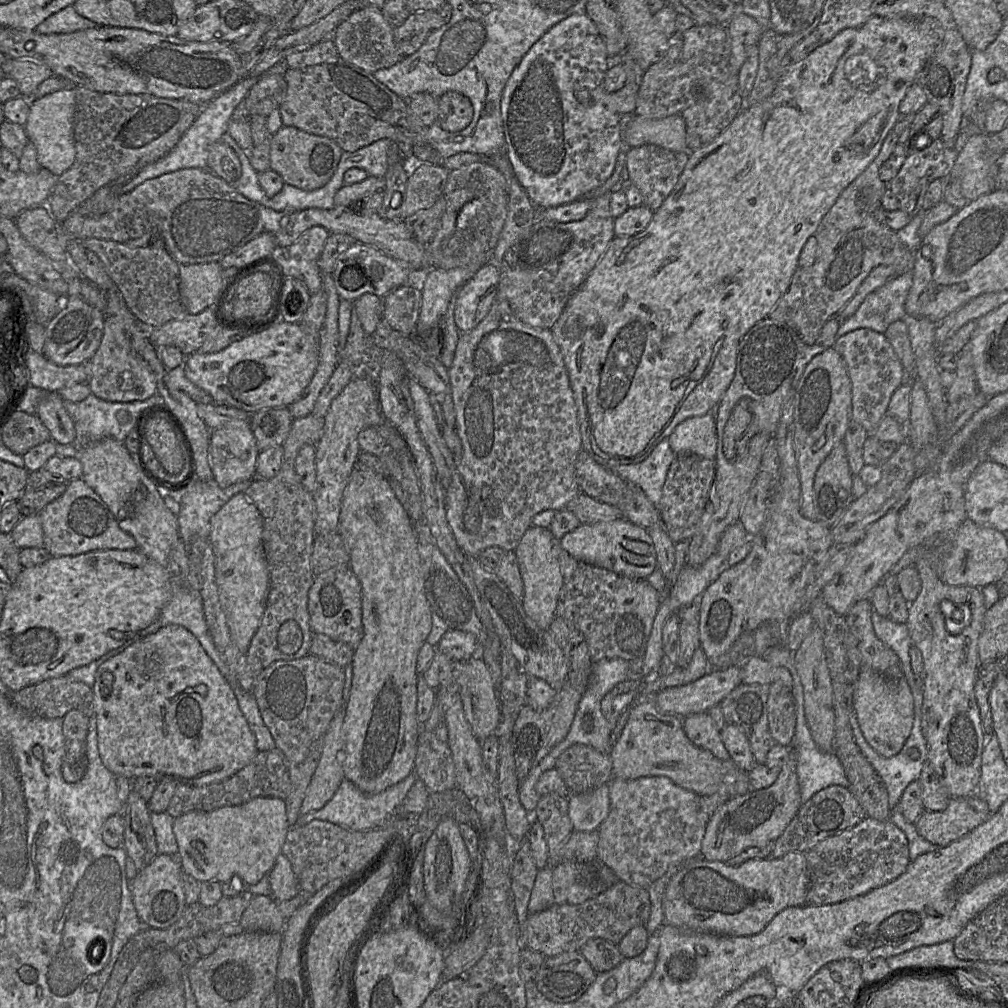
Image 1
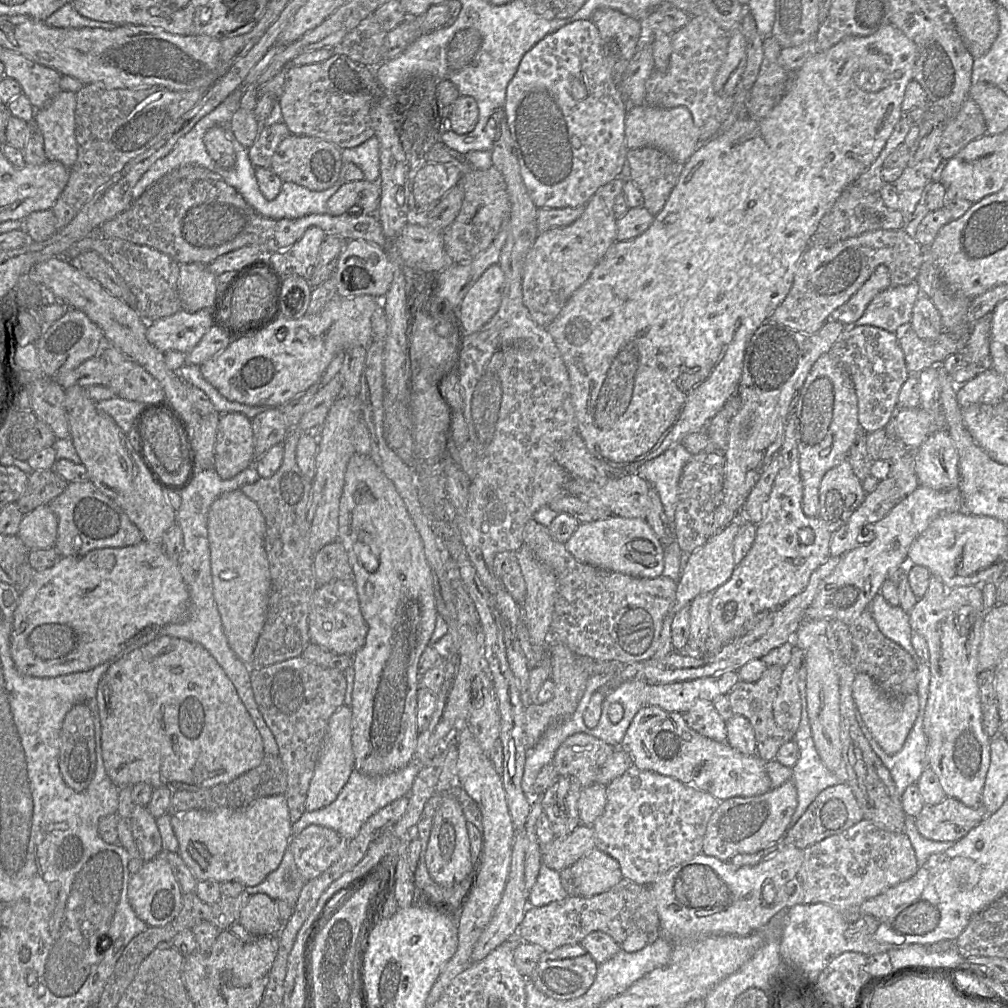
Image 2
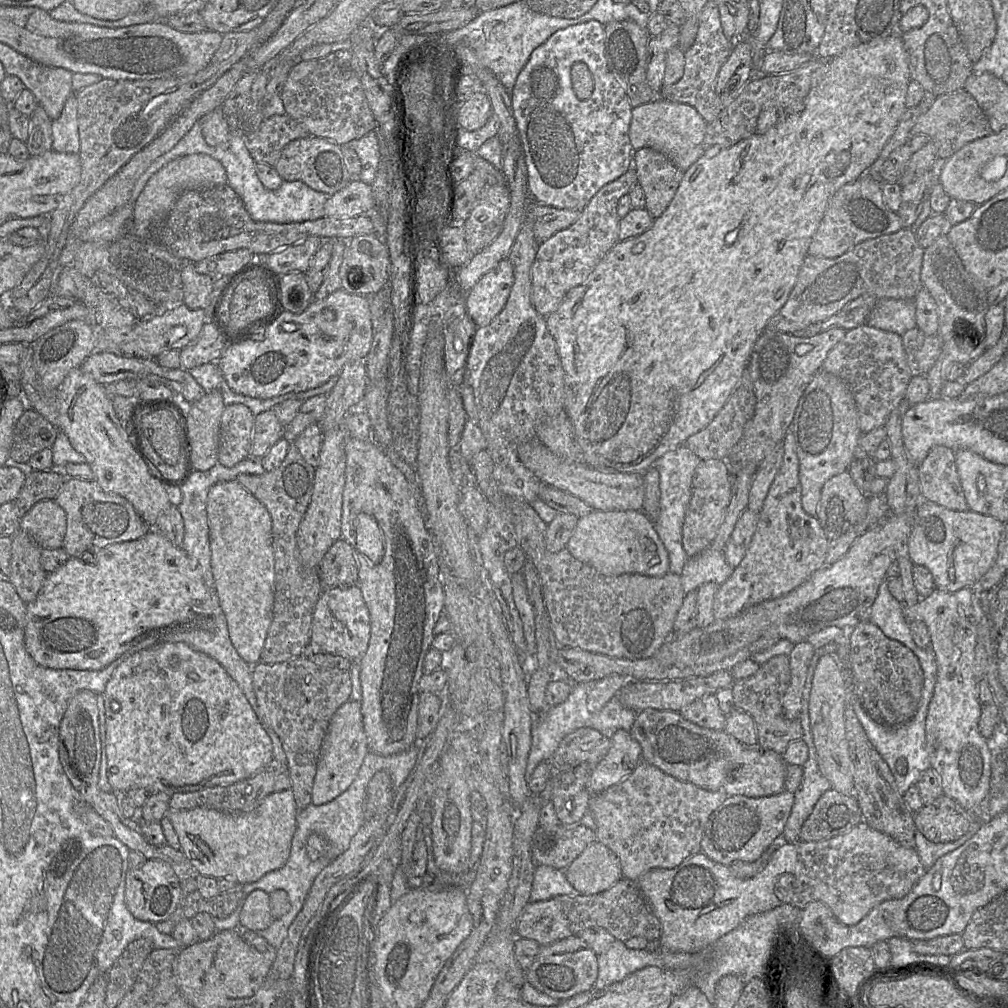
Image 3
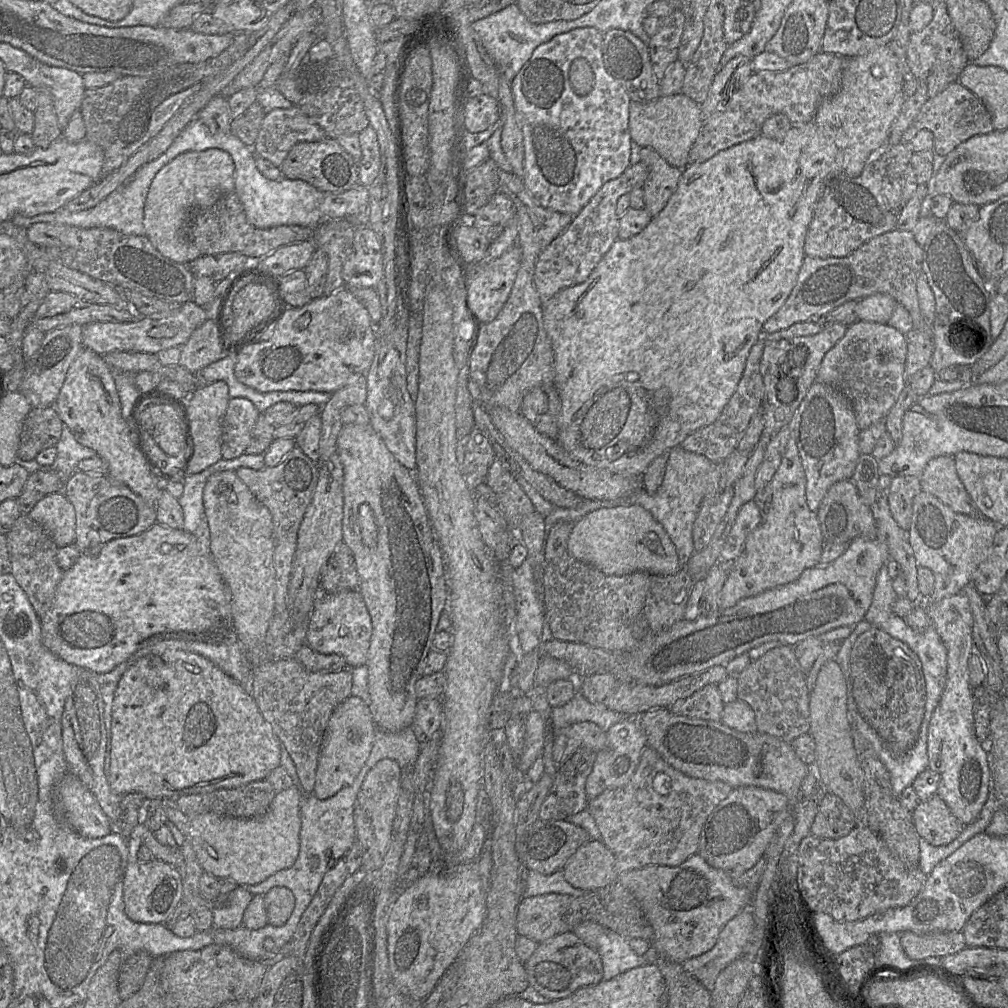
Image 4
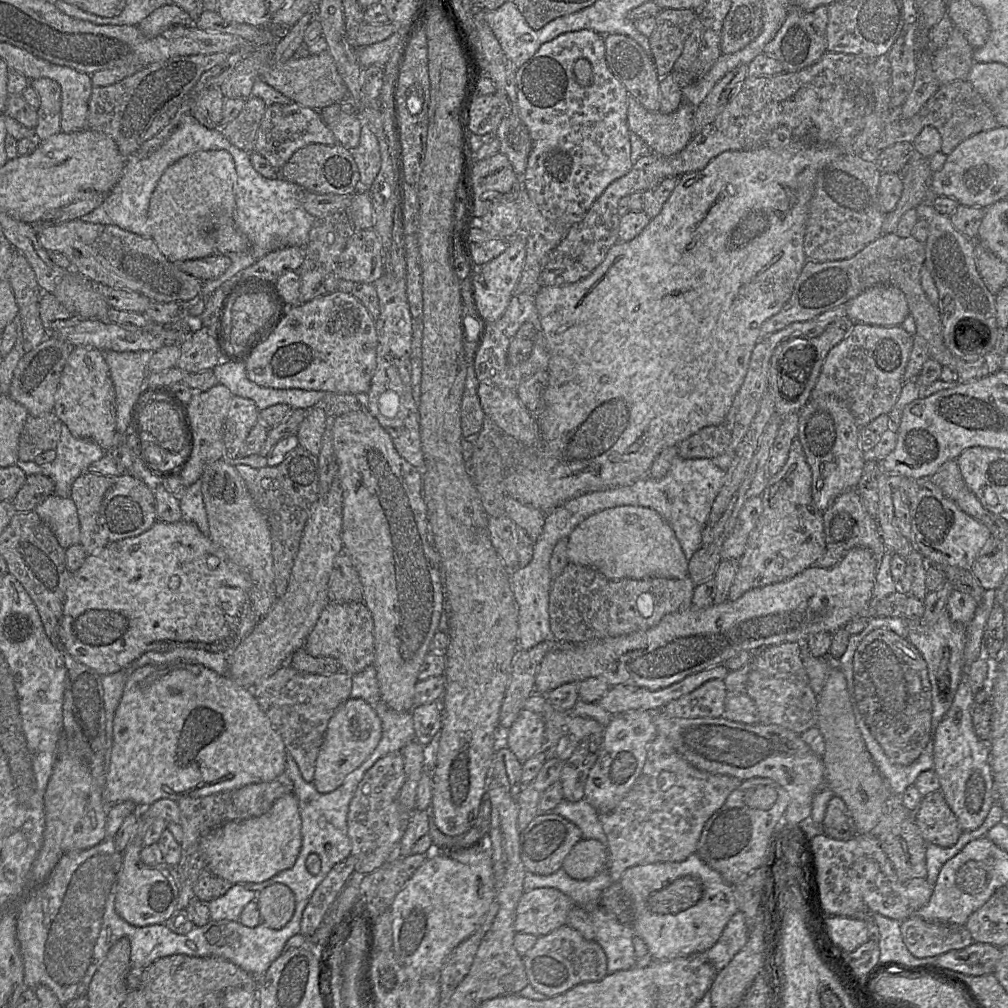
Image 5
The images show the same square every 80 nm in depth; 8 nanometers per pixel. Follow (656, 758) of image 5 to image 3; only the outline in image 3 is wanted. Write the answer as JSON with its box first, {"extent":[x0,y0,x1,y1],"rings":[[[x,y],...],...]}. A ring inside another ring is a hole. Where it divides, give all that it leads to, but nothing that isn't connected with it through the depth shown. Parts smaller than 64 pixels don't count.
{"extent":[589,760,728,881],"rings":[[[641,760],[634,771],[621,782],[592,794],[589,812],[597,825],[596,840],[607,846],[619,858],[622,876],[636,881],[654,868],[674,868],[683,860],[701,851],[701,839],[711,813],[728,795],[723,790],[709,791],[690,782],[684,782]]]}

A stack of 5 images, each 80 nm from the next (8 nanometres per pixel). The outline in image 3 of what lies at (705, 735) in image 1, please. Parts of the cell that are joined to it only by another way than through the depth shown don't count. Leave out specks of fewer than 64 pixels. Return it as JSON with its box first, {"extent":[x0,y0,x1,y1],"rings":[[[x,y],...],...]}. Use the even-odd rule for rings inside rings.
{"extent":[679,694,726,730],"rings":[[[716,694],[705,695],[684,706],[679,711],[682,716],[701,727],[724,730],[726,715],[719,707]]]}

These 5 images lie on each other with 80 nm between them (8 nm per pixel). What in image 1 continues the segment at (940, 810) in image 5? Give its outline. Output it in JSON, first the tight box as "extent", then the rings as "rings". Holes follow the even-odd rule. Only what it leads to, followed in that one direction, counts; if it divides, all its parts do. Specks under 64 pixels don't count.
{"extent":[914,793,990,847],"rings":[[[975,793],[951,798],[943,811],[924,811],[914,825],[923,839],[944,847],[975,829],[990,816],[987,803]]]}

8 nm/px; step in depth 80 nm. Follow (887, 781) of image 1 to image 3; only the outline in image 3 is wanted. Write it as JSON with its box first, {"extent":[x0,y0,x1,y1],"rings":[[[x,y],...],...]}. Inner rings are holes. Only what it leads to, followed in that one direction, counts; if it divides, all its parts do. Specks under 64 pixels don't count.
{"extent":[849,660,931,794],"rings":[[[851,660],[849,661],[849,673],[851,677],[850,705],[853,706],[854,712],[859,722],[861,723],[869,741],[889,766],[899,792],[904,794],[911,785],[917,783],[922,772],[931,767],[928,752],[926,750],[925,721],[927,715],[923,714],[923,705],[918,705],[915,716],[906,724],[895,728],[885,727],[880,723],[876,723],[864,710],[855,691],[855,680],[852,673]],[[899,759],[904,761],[904,766],[906,769],[905,774],[900,774],[896,770],[896,764]]]}

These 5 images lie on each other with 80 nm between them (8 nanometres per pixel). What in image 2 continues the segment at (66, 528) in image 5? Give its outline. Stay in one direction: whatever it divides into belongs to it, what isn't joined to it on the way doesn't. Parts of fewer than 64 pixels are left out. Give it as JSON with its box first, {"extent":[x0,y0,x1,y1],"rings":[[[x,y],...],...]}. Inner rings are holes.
{"extent":[17,504,57,551],"rings":[[[46,504],[23,516],[17,536],[30,551],[50,549],[55,545],[57,528],[57,516]]]}

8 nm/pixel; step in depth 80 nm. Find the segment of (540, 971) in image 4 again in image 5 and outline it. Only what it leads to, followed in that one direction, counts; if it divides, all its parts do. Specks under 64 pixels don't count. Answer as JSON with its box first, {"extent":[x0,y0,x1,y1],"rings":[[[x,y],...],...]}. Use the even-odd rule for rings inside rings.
{"extent":[523,924,607,997],"rings":[[[567,924],[537,937],[534,946],[523,956],[529,984],[547,997],[562,994],[583,982],[594,982],[607,975],[607,957],[595,940],[586,940]]]}

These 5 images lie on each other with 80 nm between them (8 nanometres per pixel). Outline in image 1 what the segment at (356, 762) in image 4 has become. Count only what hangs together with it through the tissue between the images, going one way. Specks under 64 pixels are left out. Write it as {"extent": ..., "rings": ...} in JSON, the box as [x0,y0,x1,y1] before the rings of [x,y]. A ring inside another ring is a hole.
{"extent":[300,706,345,814],"rings":[[[345,706],[332,718],[324,736],[321,756],[303,799],[300,814],[323,808],[345,779],[343,722]]]}

